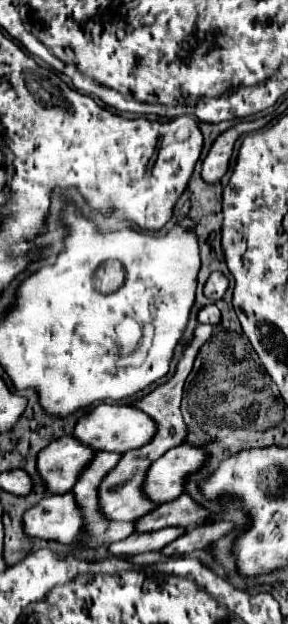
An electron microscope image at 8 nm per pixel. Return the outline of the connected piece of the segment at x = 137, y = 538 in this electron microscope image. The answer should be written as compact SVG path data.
M179 526L163 528L163 530L155 530L155 532L137 532L135 536L129 536L127 540L113 542L109 546L109 552L117 554L117 556L135 556L135 554L149 552L149 550L163 550L167 544L171 544L185 532L187 530L179 528Z

